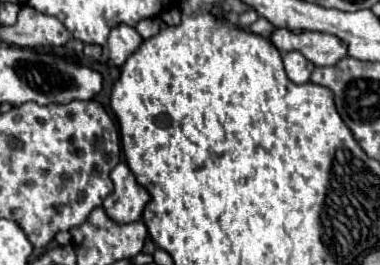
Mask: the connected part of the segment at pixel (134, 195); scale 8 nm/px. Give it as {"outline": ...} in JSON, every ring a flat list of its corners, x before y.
{"outline":[[119,163,111,171,113,179,113,195,103,201,103,209,109,219,115,223,131,223,141,219,143,207,149,201,149,193,145,187,137,185,131,169,125,163]]}

